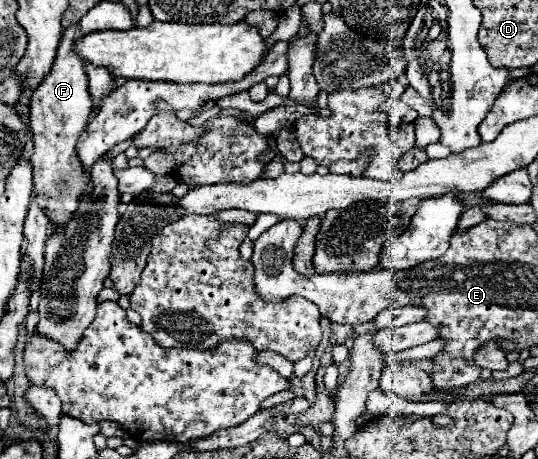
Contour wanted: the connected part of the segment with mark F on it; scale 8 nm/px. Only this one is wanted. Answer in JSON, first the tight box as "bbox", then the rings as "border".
{"bbox":[30,27,98,229],"border":[[[68,27],[64,31],[52,71],[44,77],[30,101],[30,131],[34,135],[34,151],[30,157],[34,165],[32,183],[36,197],[40,197],[40,203],[44,203],[40,209],[44,209],[52,229],[60,229],[60,225],[66,225],[72,217],[76,217],[78,199],[86,193],[90,195],[94,189],[90,171],[84,169],[76,155],[76,141],[88,127],[92,113],[96,115],[98,109],[88,95],[88,75],[84,71],[84,61],[72,53],[74,33],[76,27]]]}

